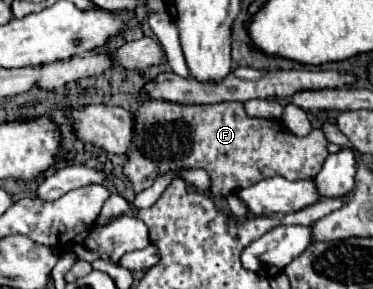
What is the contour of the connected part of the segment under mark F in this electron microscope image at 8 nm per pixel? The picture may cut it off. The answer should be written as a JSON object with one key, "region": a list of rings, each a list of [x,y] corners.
{"region":[[[163,100],[145,102],[137,112],[137,128],[129,152],[129,160],[123,168],[127,178],[133,184],[135,194],[141,194],[145,188],[151,188],[157,174],[167,172],[177,166],[187,168],[205,168],[213,180],[211,194],[213,196],[227,196],[233,190],[247,188],[257,184],[259,180],[283,176],[287,180],[305,180],[315,178],[327,158],[327,138],[321,130],[311,130],[307,136],[295,136],[287,132],[279,120],[263,120],[263,118],[249,118],[241,102],[221,102],[221,104],[173,104]]]}

